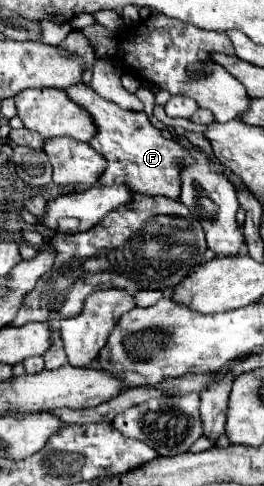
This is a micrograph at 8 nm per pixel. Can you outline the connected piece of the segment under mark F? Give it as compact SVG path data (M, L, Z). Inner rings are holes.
M78 84L66 90L66 94L86 108L98 128L98 134L90 140L90 146L102 154L108 162L104 174L100 176L102 186L122 184L132 190L132 194L148 194L148 196L166 196L176 200L180 196L180 170L192 162L184 146L180 146L172 138L164 138L158 128L148 122L144 112L128 112L120 106L96 96L88 84Z

